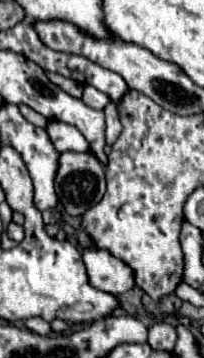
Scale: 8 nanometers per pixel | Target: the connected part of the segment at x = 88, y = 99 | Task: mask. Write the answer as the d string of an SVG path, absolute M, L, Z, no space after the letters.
M87 85L85 91L83 91L83 103L89 105L89 107L93 107L93 109L105 109L105 105L107 105L109 101L111 101L111 99L109 99L105 93L101 93L99 89L95 89L95 87L91 87L91 85Z

